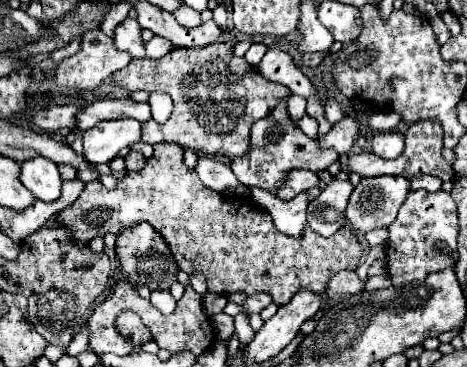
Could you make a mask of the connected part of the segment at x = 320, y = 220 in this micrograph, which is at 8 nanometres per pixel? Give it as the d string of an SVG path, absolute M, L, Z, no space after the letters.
M333 181L329 183L319 197L315 197L307 207L307 225L323 235L331 237L337 229L345 225L345 207L353 185L349 181Z

